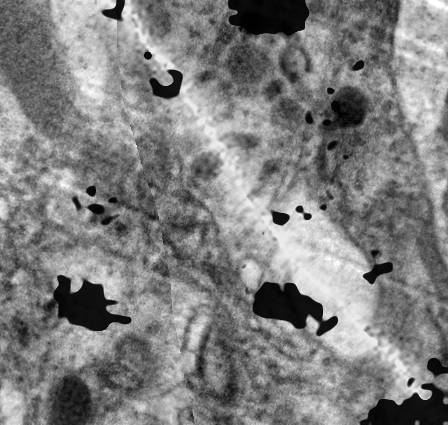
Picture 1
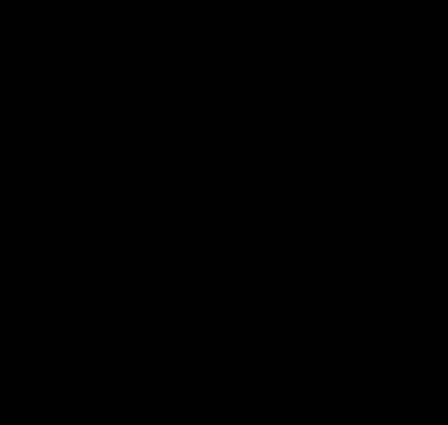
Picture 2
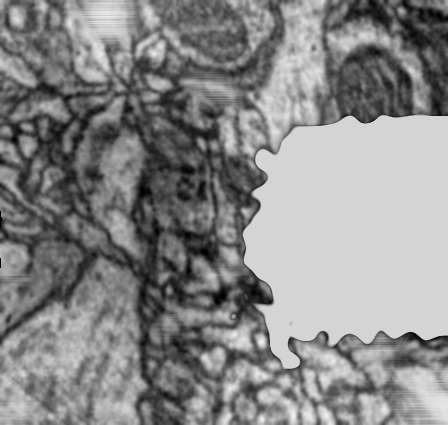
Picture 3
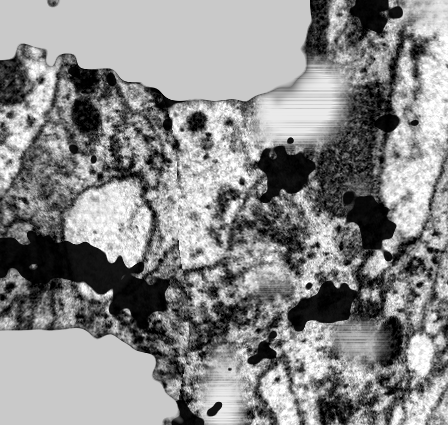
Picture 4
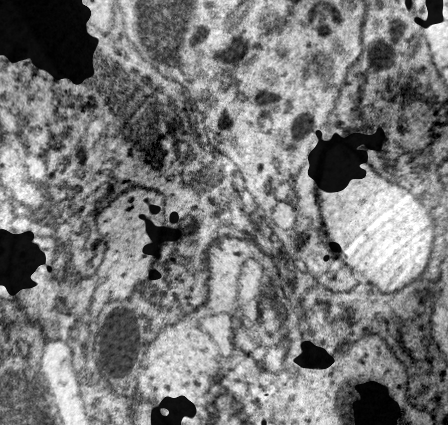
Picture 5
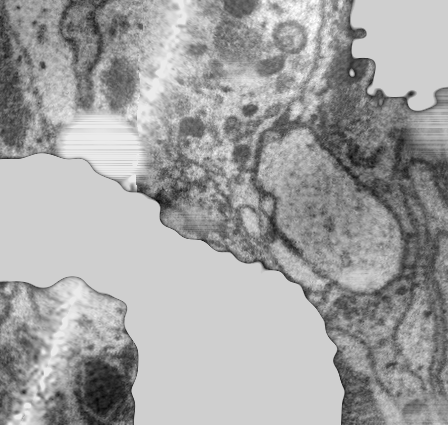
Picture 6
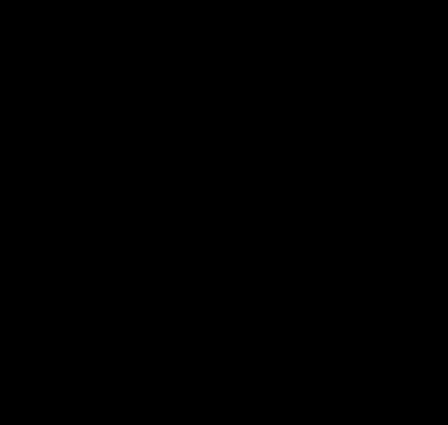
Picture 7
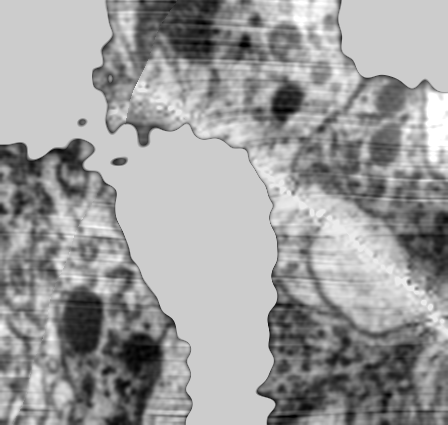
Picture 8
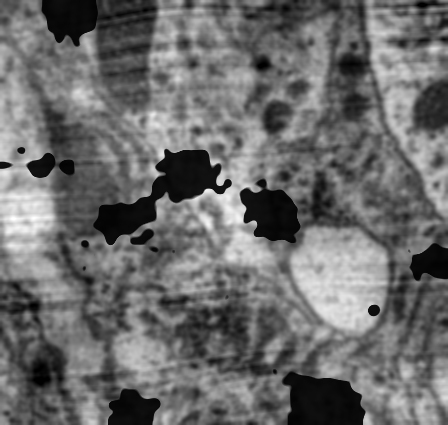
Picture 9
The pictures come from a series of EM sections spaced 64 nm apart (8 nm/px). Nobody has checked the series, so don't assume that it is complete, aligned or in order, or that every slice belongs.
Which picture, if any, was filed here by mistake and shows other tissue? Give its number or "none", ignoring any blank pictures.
3

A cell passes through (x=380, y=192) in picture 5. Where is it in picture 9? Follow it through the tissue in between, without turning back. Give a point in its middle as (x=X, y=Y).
(x=344, y=277)

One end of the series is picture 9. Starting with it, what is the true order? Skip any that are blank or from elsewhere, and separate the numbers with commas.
9, 4, 8, 5, 1, 6

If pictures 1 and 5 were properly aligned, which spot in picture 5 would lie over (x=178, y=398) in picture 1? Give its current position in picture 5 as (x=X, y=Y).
(x=230, y=316)

